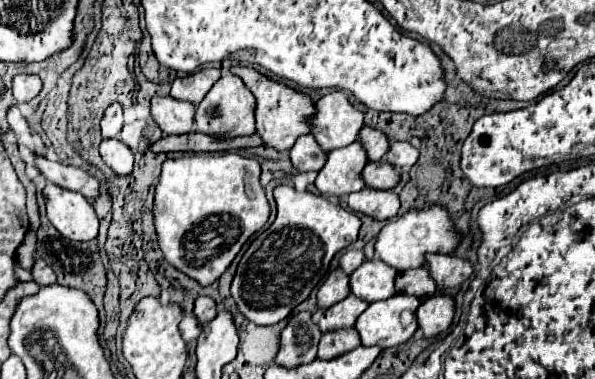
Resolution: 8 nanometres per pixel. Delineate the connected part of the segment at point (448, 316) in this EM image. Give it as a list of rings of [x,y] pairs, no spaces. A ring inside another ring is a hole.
[[[434,295],[418,307],[418,325],[424,337],[434,337],[446,331],[454,319],[456,301],[448,295]]]

